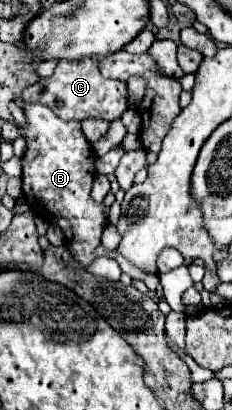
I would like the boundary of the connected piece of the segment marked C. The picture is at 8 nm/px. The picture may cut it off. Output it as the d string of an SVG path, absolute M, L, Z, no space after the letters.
M83 58L77 62L59 62L55 72L49 78L41 78L39 82L27 86L21 94L27 104L45 104L63 120L87 120L87 118L103 118L103 120L119 120L121 114L129 108L127 86L119 80L103 78L97 62L93 58Z

